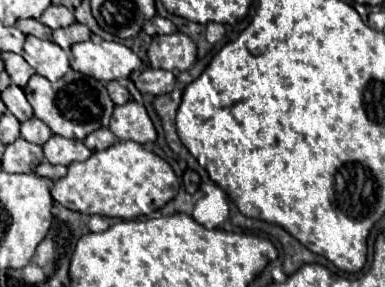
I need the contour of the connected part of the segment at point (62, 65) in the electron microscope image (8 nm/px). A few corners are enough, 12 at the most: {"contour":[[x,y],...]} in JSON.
{"contour":[[27,36],[23,58],[57,82],[69,72],[69,52],[53,40]]}

